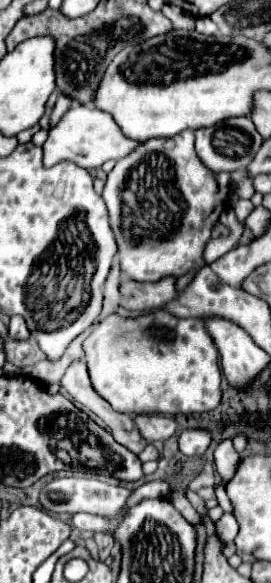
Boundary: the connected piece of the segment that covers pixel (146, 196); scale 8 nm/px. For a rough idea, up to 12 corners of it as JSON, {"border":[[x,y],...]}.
{"border":[[152,138],[102,198],[132,280],[204,266],[230,174]]}

